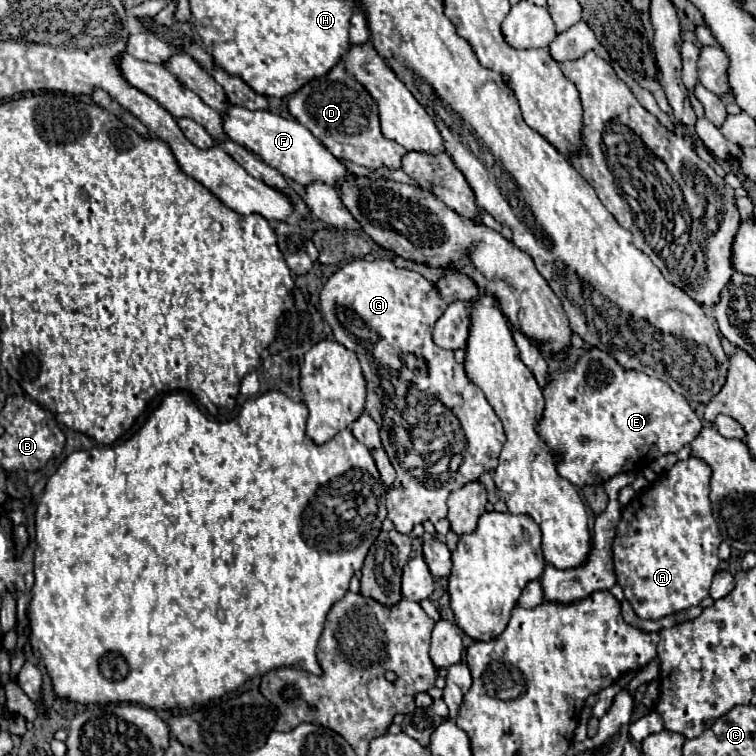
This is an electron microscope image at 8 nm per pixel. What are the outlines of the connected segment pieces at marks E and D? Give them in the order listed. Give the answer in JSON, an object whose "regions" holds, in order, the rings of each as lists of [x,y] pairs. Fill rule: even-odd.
{"regions":[[[[590,347],[566,369],[556,369],[548,375],[548,383],[542,387],[546,407],[538,421],[538,435],[556,455],[558,473],[576,487],[590,483],[606,483],[618,473],[644,471],[654,459],[678,453],[686,443],[692,443],[702,431],[702,423],[696,417],[690,403],[674,393],[670,385],[658,381],[636,369],[624,369],[610,353]]],[[[340,61],[330,73],[324,77],[312,79],[304,87],[300,87],[290,97],[284,97],[288,111],[336,157],[348,159],[352,163],[364,165],[368,169],[402,169],[402,157],[406,149],[402,145],[384,139],[380,133],[378,121],[378,105],[372,95],[358,83],[348,71],[344,61]]]]}

